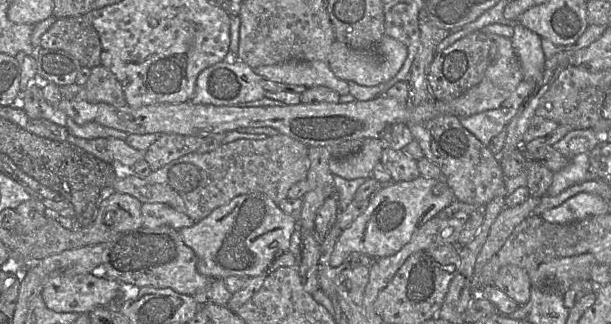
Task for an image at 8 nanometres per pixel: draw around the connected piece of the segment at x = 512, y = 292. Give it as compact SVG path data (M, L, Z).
M505 265L494 278L493 286L500 289L518 306L525 305L530 300L531 281L527 272L515 265Z

